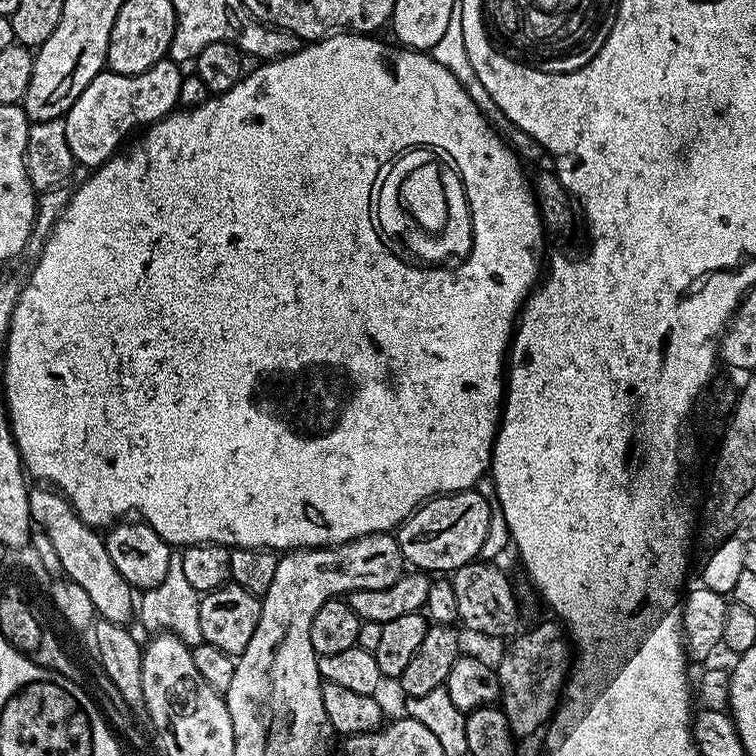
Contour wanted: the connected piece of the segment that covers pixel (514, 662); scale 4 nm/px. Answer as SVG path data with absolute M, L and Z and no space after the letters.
M551 623L540 624L529 632L521 631L505 647L504 657L495 667L496 676L500 680L498 704L510 722L513 736L517 738L532 736L536 731L539 733L551 721L562 699L564 682L568 679L570 640L559 623Z

